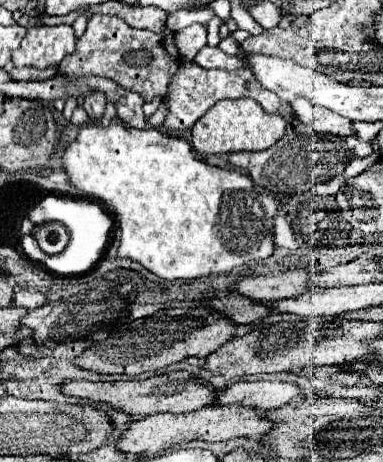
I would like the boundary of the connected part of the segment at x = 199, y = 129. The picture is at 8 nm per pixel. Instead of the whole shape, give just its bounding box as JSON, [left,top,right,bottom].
[191,98,285,154]

